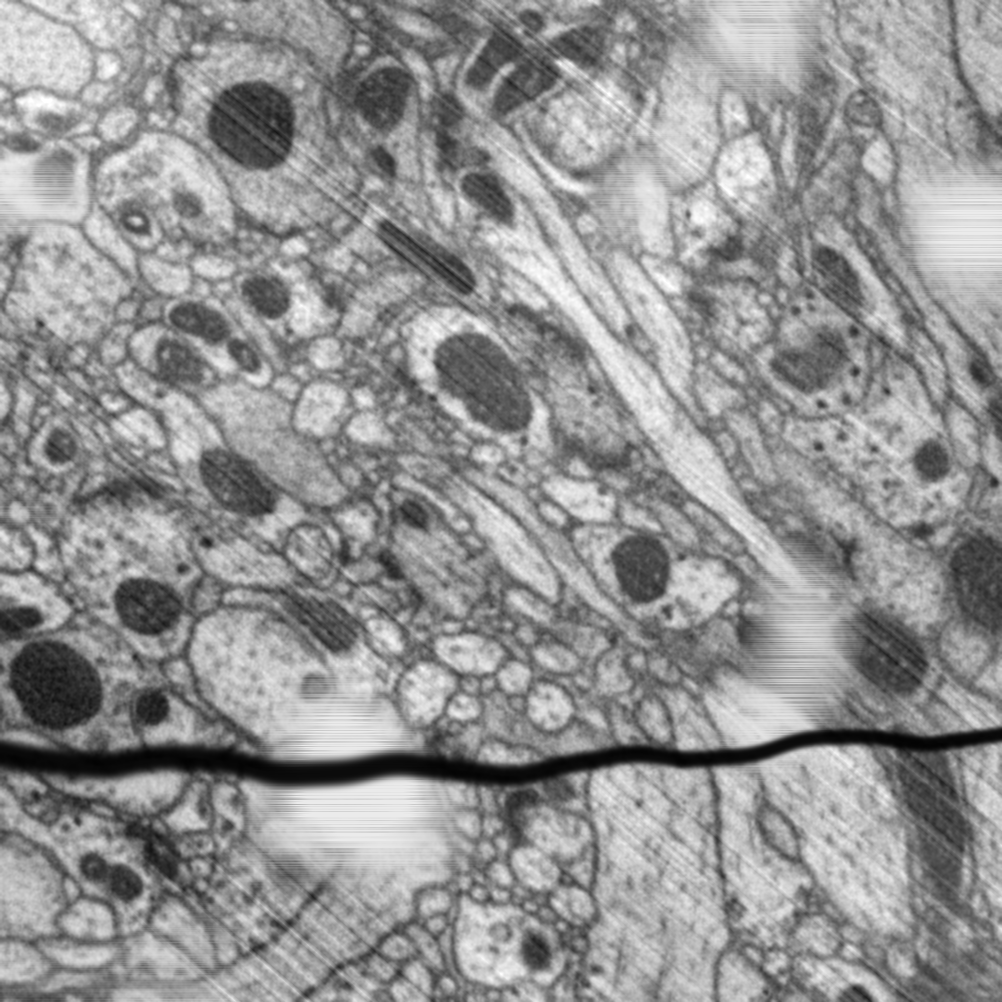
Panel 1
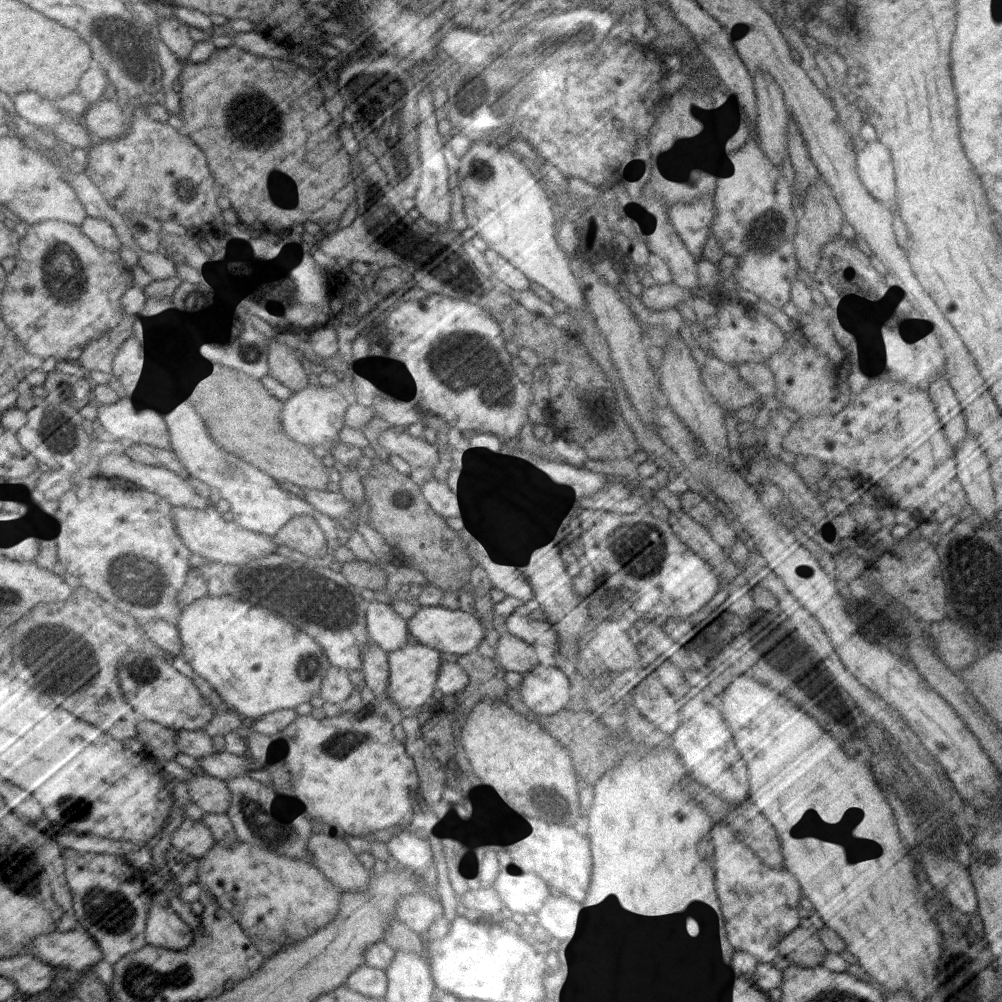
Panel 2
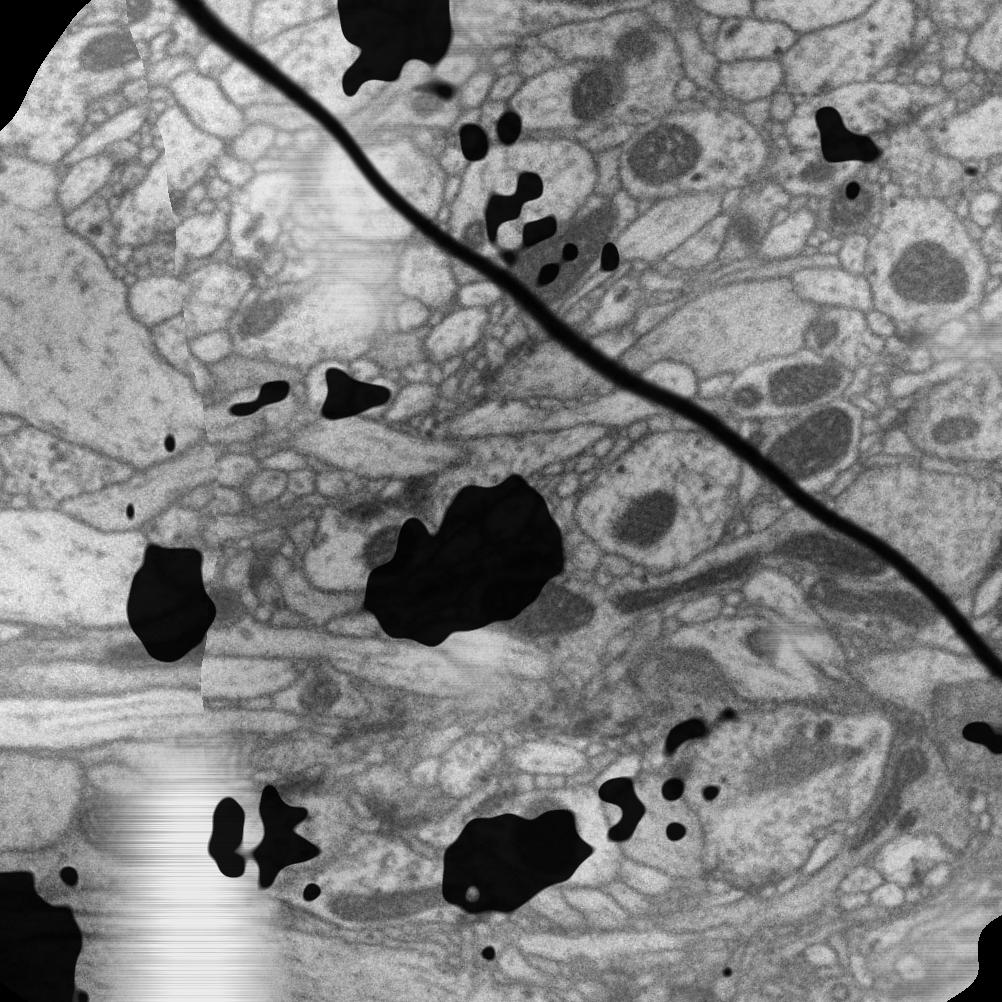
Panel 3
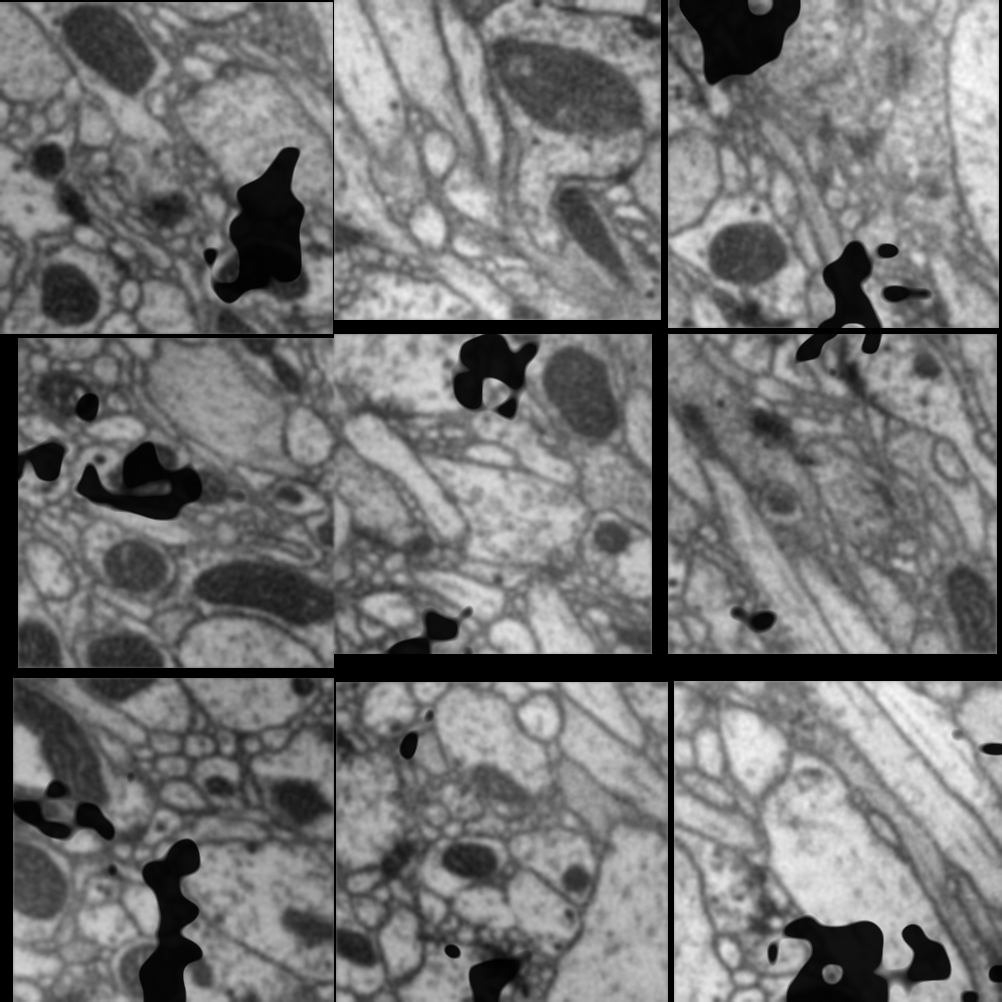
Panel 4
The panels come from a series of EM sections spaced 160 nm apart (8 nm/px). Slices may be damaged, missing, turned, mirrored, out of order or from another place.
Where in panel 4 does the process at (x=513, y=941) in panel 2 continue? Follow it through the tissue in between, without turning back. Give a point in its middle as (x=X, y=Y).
(x=451, y=972)

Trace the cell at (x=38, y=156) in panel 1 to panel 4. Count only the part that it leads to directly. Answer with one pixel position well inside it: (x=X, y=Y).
(x=28, y=205)

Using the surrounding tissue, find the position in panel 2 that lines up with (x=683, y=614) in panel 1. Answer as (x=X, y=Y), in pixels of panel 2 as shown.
(x=683, y=600)

